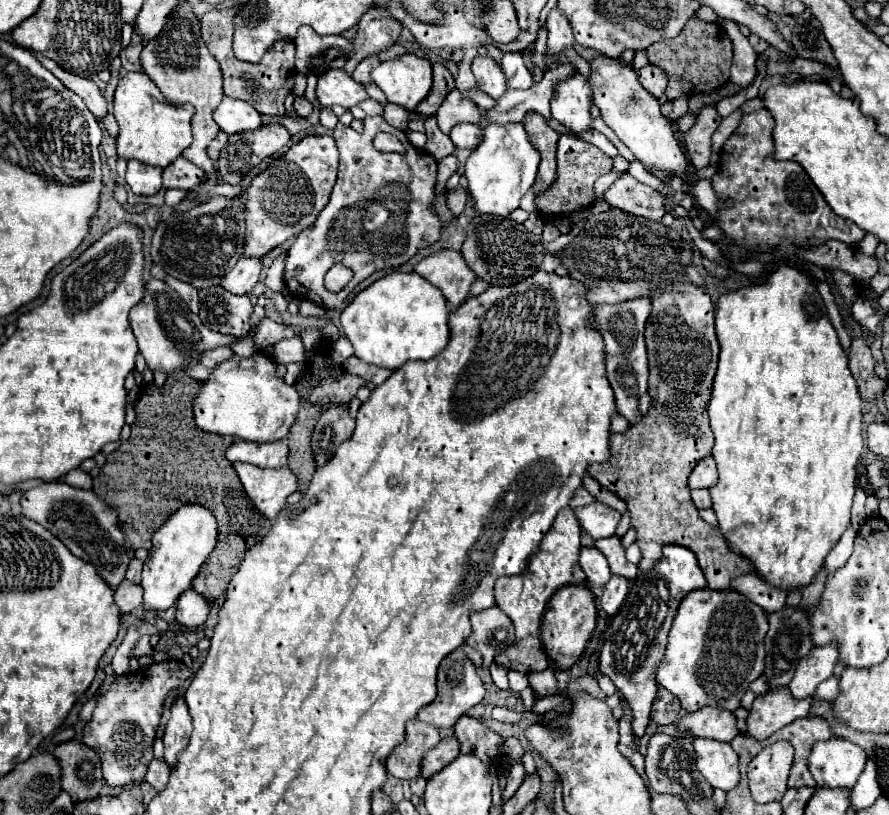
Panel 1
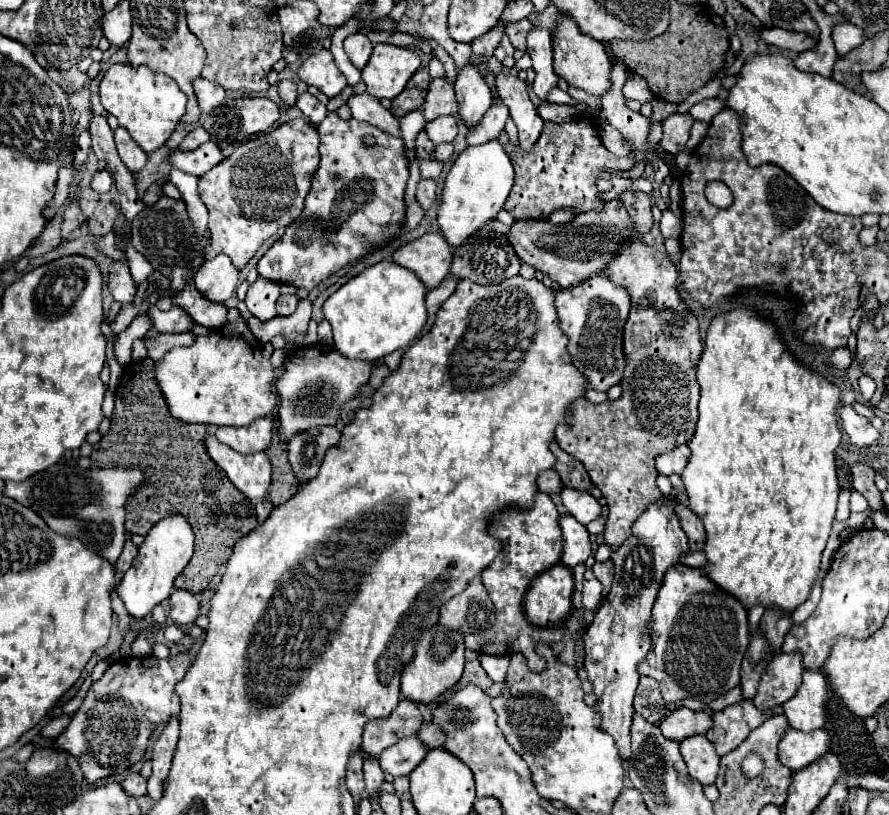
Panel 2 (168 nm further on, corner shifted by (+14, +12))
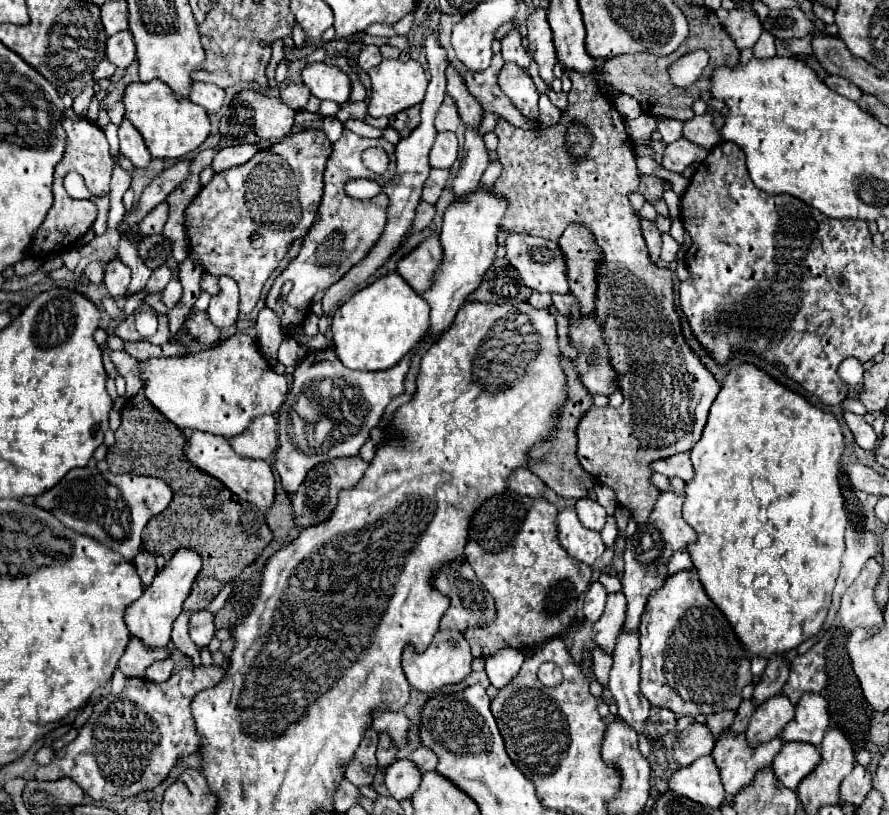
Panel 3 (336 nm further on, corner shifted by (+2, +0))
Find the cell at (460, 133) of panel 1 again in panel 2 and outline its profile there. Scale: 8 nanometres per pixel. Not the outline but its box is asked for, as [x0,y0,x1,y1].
[426,116,458,146]

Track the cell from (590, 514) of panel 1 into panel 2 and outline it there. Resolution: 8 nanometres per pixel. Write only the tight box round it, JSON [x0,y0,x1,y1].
[560,488,602,524]

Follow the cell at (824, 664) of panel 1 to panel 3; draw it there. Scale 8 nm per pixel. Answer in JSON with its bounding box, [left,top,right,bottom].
[746,692,794,744]

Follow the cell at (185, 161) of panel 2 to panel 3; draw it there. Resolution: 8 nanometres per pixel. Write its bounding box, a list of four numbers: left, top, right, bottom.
[212,144,260,172]

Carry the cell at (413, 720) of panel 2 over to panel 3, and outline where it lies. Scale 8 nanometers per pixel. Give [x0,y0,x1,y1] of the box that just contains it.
[374,712,410,746]

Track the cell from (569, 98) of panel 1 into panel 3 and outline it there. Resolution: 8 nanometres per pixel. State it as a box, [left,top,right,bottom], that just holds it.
[528,10,556,90]

